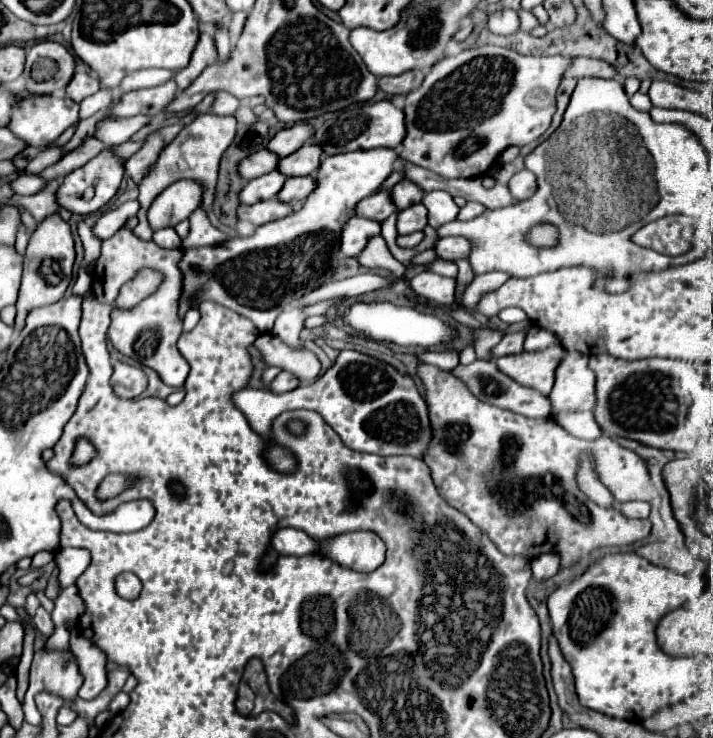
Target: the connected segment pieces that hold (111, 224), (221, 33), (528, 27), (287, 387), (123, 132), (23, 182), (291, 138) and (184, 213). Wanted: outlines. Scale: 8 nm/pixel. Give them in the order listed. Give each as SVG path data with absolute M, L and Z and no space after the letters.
M128 201L128 203L120 205L118 209L102 215L102 217L98 219L98 223L94 225L94 233L96 233L100 239L112 237L118 229L124 227L124 223L126 223L130 217L134 217L134 215L138 213L138 209L140 209L138 201Z
M216 29L214 31L214 41L218 52L218 62L224 61L230 55L230 40L228 29Z
M520 9L520 11L518 11L518 17L520 17L520 25L522 25L522 29L524 29L524 31L532 31L534 27L538 27L538 25L540 25L540 21L538 21L530 11Z
M282 371L274 381L272 381L272 391L274 393L284 393L284 391L292 391L300 385L298 377L292 375L290 371Z
M138 115L132 119L106 119L102 121L102 125L96 125L96 133L94 137L98 137L104 145L120 145L126 143L134 133L138 133L142 127L150 125L154 121L154 117L148 115Z
M22 175L12 181L12 187L18 195L34 195L34 193L40 193L46 187L46 183L48 181L38 175Z
M296 123L294 127L288 127L288 129L282 129L274 135L274 141L268 143L270 149L274 149L280 157L286 157L294 151L298 151L304 143L312 141L314 137L314 127L310 123Z
M180 179L164 189L148 209L148 221L152 229L174 227L190 217L190 213L202 203L204 185L196 179Z

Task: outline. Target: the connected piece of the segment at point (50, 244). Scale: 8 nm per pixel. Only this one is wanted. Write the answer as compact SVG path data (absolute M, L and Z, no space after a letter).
M48 215L38 227L30 233L28 249L24 255L24 275L22 275L22 287L18 295L18 315L14 333L20 333L24 329L24 319L34 307L56 303L64 297L70 281L72 281L72 265L74 265L74 241L70 233L70 225L60 215Z

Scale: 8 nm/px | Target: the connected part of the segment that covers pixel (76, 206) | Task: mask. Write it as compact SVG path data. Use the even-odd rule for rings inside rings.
M102 149L94 159L90 159L86 165L74 169L66 179L64 183L60 185L58 189L58 203L62 207L66 207L68 211L72 213L80 213L80 215L88 215L92 211L98 211L102 205L106 205L118 191L120 183L122 183L122 177L126 173L124 169L124 159L116 157L112 149Z

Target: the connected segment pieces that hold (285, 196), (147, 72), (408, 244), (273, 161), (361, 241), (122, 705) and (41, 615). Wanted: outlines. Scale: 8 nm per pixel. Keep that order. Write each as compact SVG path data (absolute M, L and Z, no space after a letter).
M290 177L286 181L286 185L282 187L282 191L278 193L278 199L294 203L294 201L302 201L306 199L312 191L316 189L316 179L314 177Z
M142 69L142 71L134 71L134 73L126 75L124 81L120 83L120 89L132 91L132 89L158 87L158 85L164 85L166 81L170 81L172 77L174 77L174 71L168 71L168 69Z
M416 231L416 233L410 233L410 235L398 235L396 245L404 247L404 249L414 249L422 241L422 237L424 237L422 231Z
M260 149L242 161L238 171L242 173L244 179L254 179L254 177L260 177L264 173L278 169L278 163L280 163L280 157L274 151Z
M352 217L342 231L342 253L348 257L358 257L366 243L380 235L380 221L372 221L366 217Z
M121 691L111 701L109 705L109 710L111 711L111 713L116 715L118 713L121 713L124 709L126 709L129 702L130 702L129 694Z
M39 606L37 609L33 622L36 628L47 637L54 632L54 623L52 622L51 615L42 606Z

